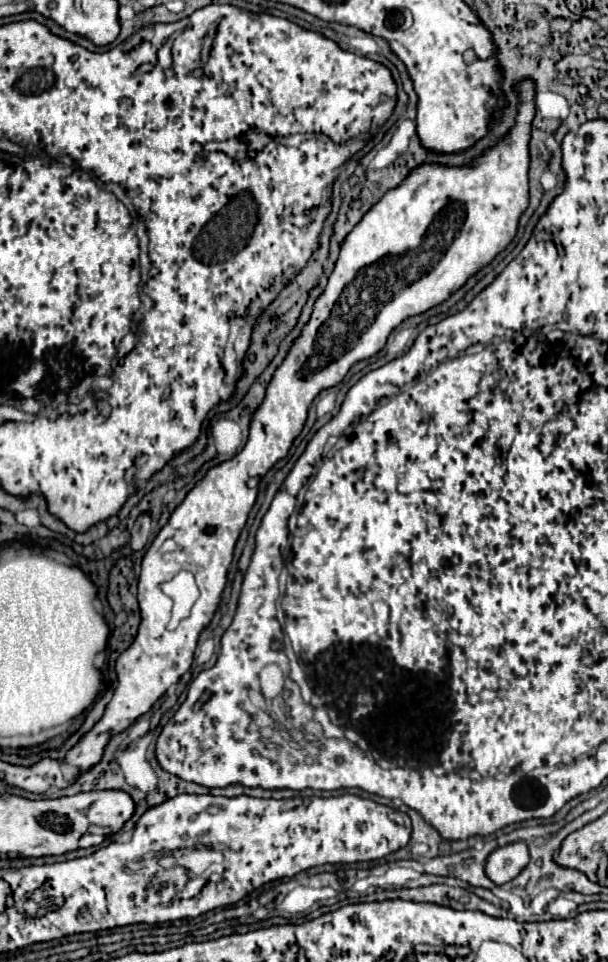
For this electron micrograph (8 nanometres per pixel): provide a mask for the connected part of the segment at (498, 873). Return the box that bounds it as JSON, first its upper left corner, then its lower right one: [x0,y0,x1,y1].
[485,842,529,886]

